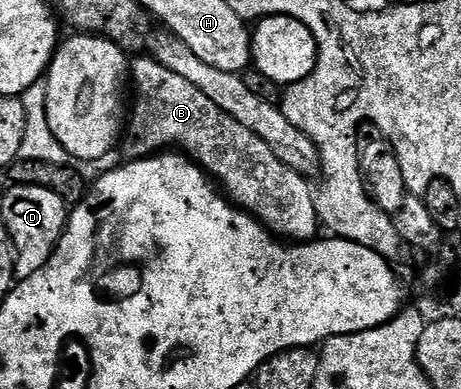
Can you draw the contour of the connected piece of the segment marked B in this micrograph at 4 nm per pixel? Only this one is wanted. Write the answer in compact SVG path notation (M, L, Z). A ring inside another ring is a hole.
M152 56L135 58L138 59L135 62L133 59L128 66L132 82L134 78L134 111L131 114L129 111L124 137L120 142L120 150L122 146L127 159L149 158L151 154L160 154L167 148L173 148L201 166L233 205L258 219L271 234L294 244L319 237L320 219L314 203L316 194L313 189L310 191L310 186L306 183L309 181L303 175L280 161L276 152L272 152L272 148L268 148L268 144L264 144L264 140L260 140L256 132L244 128L240 120L232 120L228 112L216 108L216 104L212 104L212 100L208 100L208 96L204 96L204 92L200 92L196 84L188 84L184 76L176 76L176 72L164 68L164 64L160 64Z

